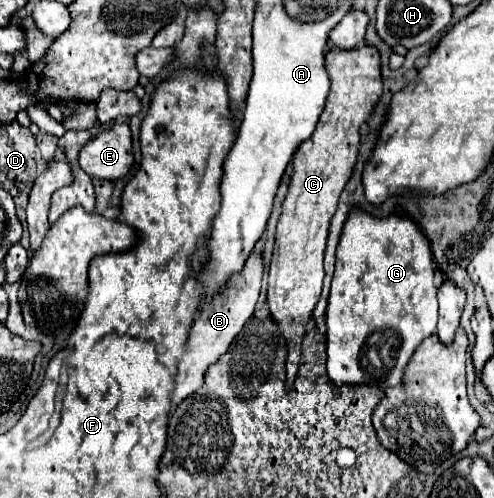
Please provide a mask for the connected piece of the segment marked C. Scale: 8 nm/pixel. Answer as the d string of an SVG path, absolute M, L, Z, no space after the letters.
M375 46L355 50L331 48L325 56L331 78L331 90L325 110L317 122L315 132L307 138L293 156L293 174L283 214L277 224L277 240L269 266L267 302L273 320L277 320L281 334L289 342L287 358L287 384L293 384L299 358L301 340L307 330L307 320L313 314L323 286L323 250L329 234L331 218L337 210L339 196L351 178L359 154L359 128L373 114L379 98L383 96L381 84L381 56Z

